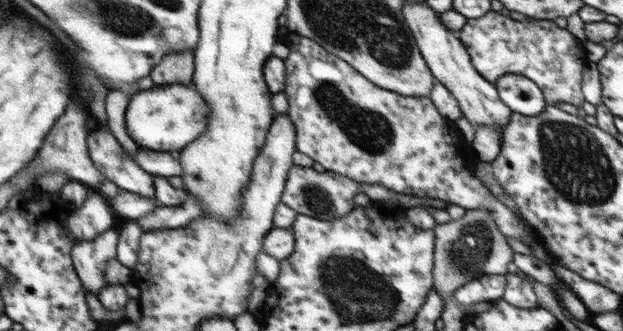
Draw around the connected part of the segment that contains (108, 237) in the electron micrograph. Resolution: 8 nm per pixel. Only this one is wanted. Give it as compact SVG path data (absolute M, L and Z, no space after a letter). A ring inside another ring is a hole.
M108 229L94 240L79 240L72 245L72 262L85 291L97 296L107 285L104 271L106 263L116 257L118 235L117 230Z

